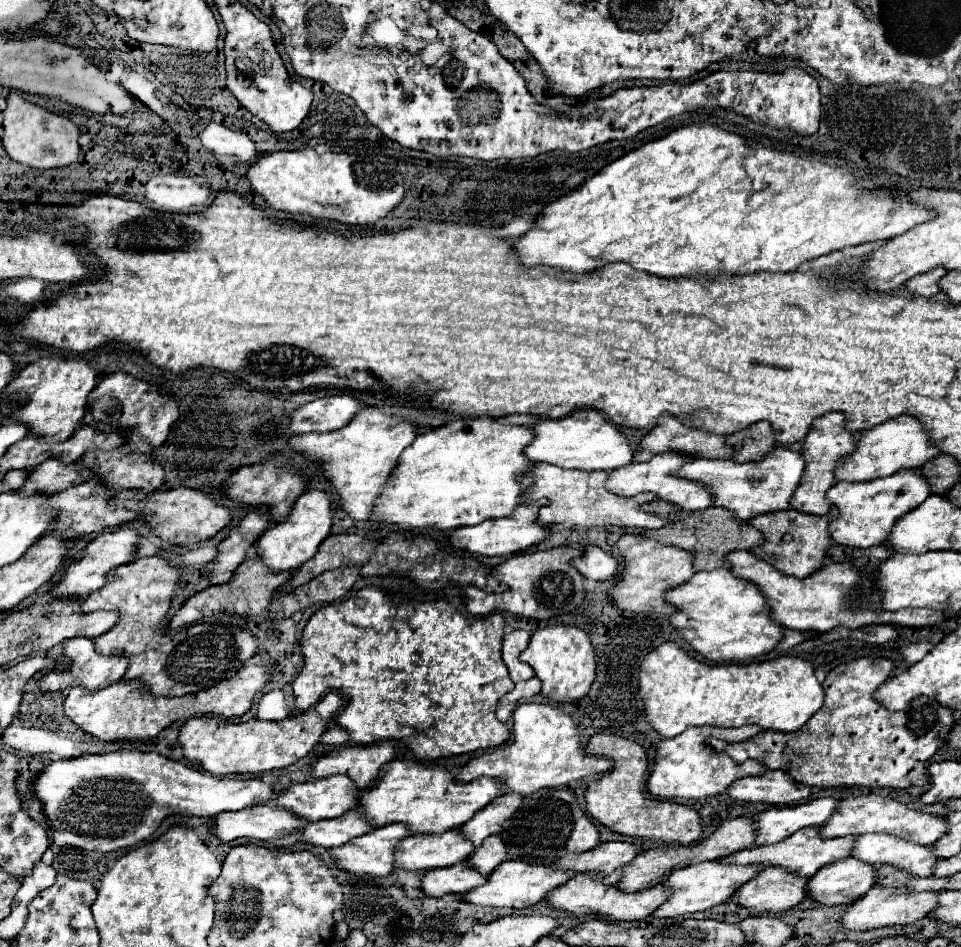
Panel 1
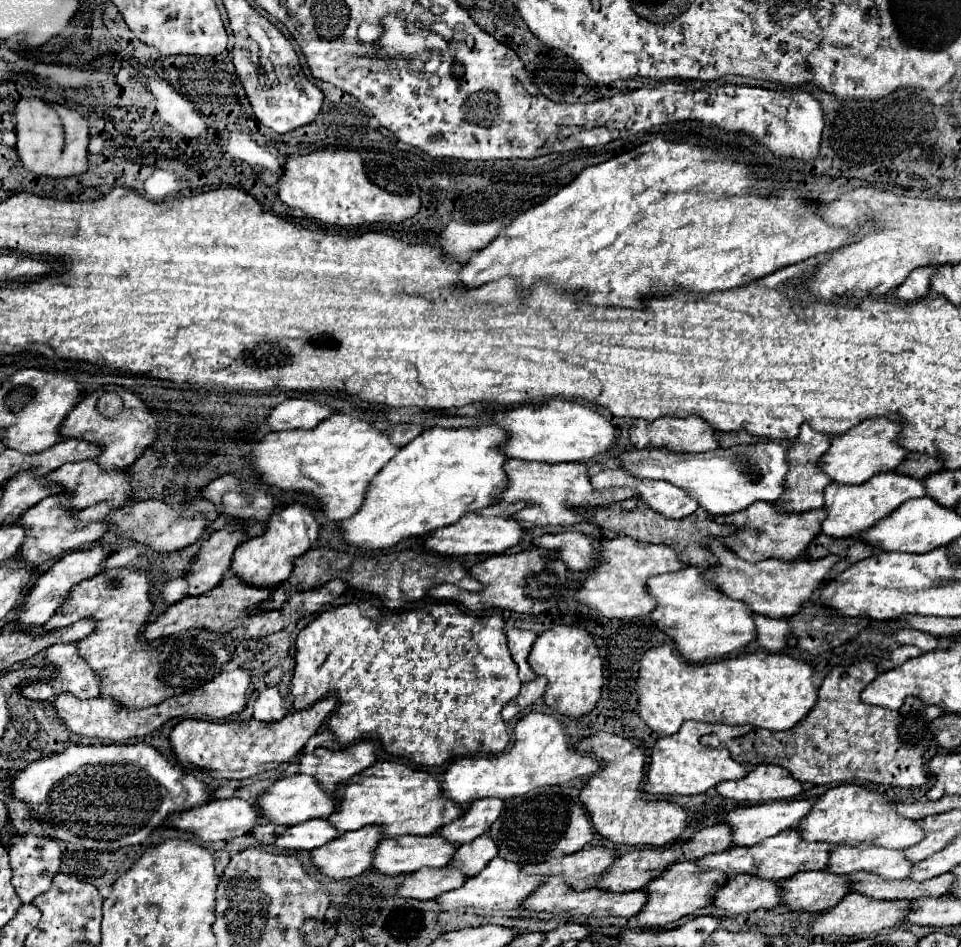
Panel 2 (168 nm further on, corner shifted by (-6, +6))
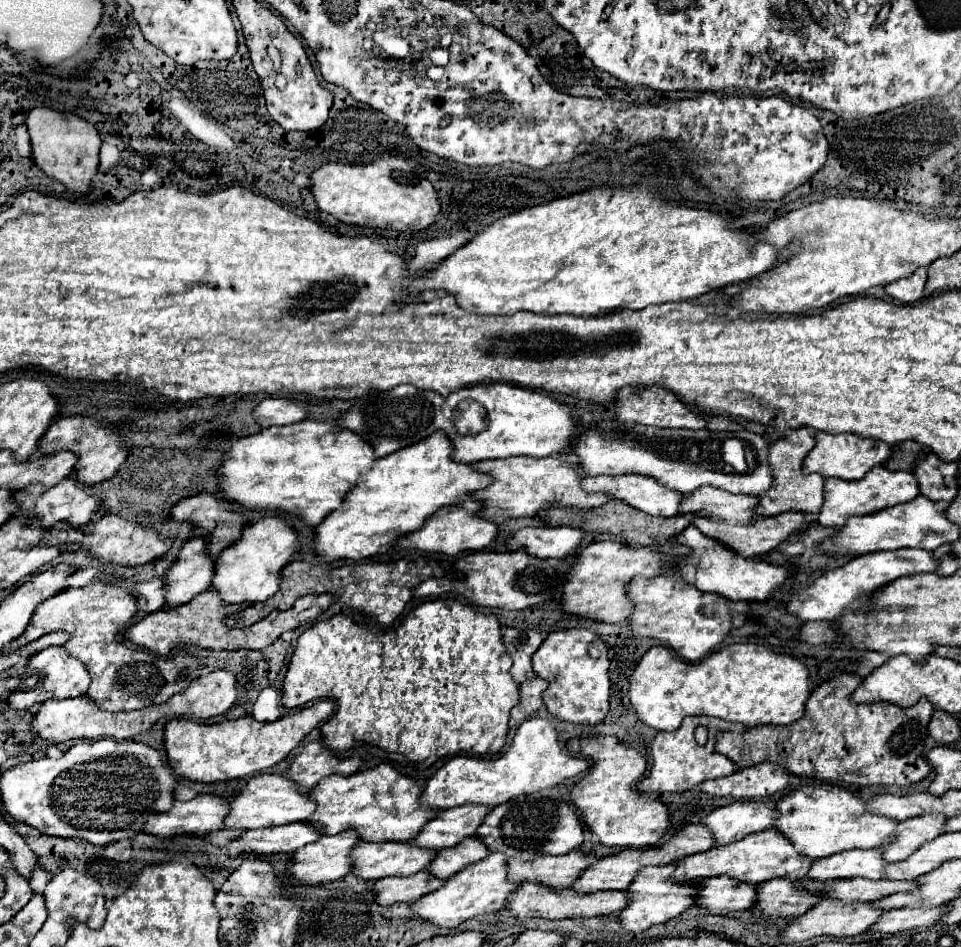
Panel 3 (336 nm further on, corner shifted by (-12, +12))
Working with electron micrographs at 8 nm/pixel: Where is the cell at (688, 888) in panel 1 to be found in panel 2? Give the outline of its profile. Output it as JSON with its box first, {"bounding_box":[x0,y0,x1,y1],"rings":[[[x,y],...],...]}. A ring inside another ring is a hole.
{"bounding_box":[635,862,727,928],"rings":[[[677,862],[673,866],[667,866],[667,870],[657,876],[653,882],[645,886],[647,892],[647,904],[641,908],[641,912],[635,916],[639,928],[665,928],[673,924],[675,920],[693,914],[695,910],[707,906],[719,886],[727,882],[727,876],[719,870],[707,870],[699,872],[695,862]]]}

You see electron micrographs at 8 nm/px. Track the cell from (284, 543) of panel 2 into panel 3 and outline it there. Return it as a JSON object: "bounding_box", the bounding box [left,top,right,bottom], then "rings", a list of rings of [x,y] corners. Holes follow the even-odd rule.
{"bounding_box":[213,516,299,604],"rings":[[[265,516],[259,522],[245,528],[239,544],[223,550],[217,558],[213,588],[221,592],[221,598],[229,604],[239,602],[263,602],[273,596],[281,584],[281,570],[299,550],[299,536],[291,524],[281,520],[279,516]]]}

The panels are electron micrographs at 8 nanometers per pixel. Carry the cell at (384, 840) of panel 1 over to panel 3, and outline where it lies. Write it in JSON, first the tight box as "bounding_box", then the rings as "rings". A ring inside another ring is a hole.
{"bounding_box":[291,830,361,884],"rings":[[[345,830],[339,834],[323,834],[321,840],[299,848],[293,854],[291,876],[301,884],[325,884],[347,876],[353,870],[351,850],[361,842],[359,832]]]}

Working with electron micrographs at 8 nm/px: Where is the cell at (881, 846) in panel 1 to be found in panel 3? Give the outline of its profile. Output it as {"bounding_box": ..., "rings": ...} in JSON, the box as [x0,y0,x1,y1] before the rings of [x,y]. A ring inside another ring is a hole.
{"bounding_box":[809,850,887,880],"rings":[[[845,850],[825,858],[817,858],[809,868],[809,878],[813,880],[833,880],[833,878],[855,878],[863,876],[869,880],[879,880],[885,874],[887,862],[881,850]]]}

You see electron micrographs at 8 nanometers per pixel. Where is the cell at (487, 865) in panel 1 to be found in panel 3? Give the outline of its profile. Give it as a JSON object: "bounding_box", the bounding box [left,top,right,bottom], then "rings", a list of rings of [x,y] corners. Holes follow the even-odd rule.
{"bounding_box":[429,838,489,878],"rings":[[[465,838],[461,844],[441,850],[429,866],[429,872],[433,872],[437,878],[451,878],[453,874],[461,872],[469,864],[483,860],[485,856],[489,856],[489,848],[481,842],[481,838]]]}

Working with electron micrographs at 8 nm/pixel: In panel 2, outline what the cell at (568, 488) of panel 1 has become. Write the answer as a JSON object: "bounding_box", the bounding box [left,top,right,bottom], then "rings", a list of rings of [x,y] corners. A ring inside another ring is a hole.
{"bounding_box":[499,458,599,526],"rings":[[[509,458],[503,464],[509,486],[503,490],[499,502],[511,504],[511,502],[527,502],[523,510],[515,514],[515,520],[519,522],[531,522],[537,526],[545,524],[577,524],[581,522],[581,516],[573,512],[573,508],[595,508],[599,506],[599,494],[595,492],[589,476],[587,466],[581,462],[563,462],[563,464],[539,464],[539,462],[523,462]]]}

